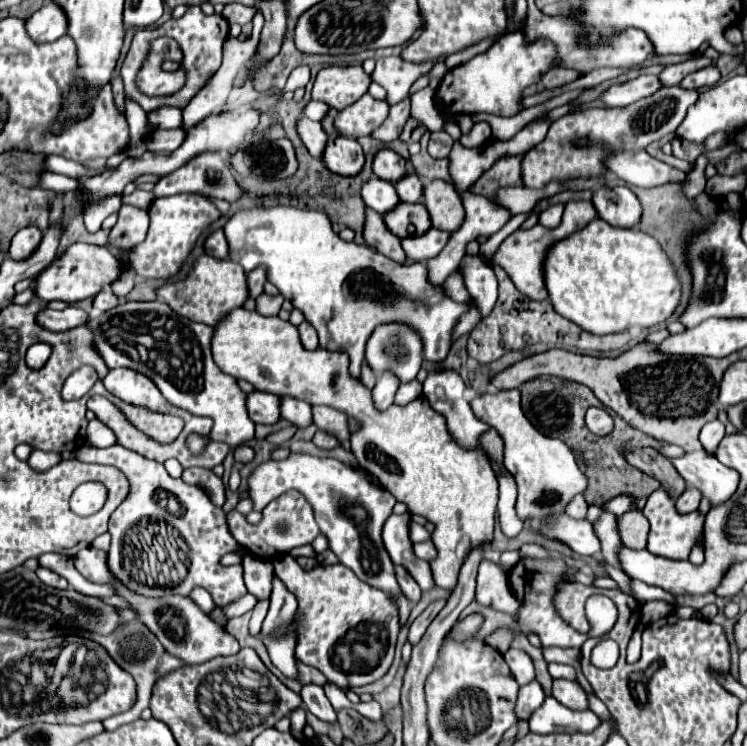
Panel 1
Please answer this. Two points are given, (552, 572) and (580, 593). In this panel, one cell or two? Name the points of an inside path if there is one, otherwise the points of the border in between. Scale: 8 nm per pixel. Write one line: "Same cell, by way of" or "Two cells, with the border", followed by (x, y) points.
Two cells, with the border (569, 581), (557, 585), (556, 594), (554, 594), (553, 599), (554, 608), (574, 630), (581, 633), (589, 632)

